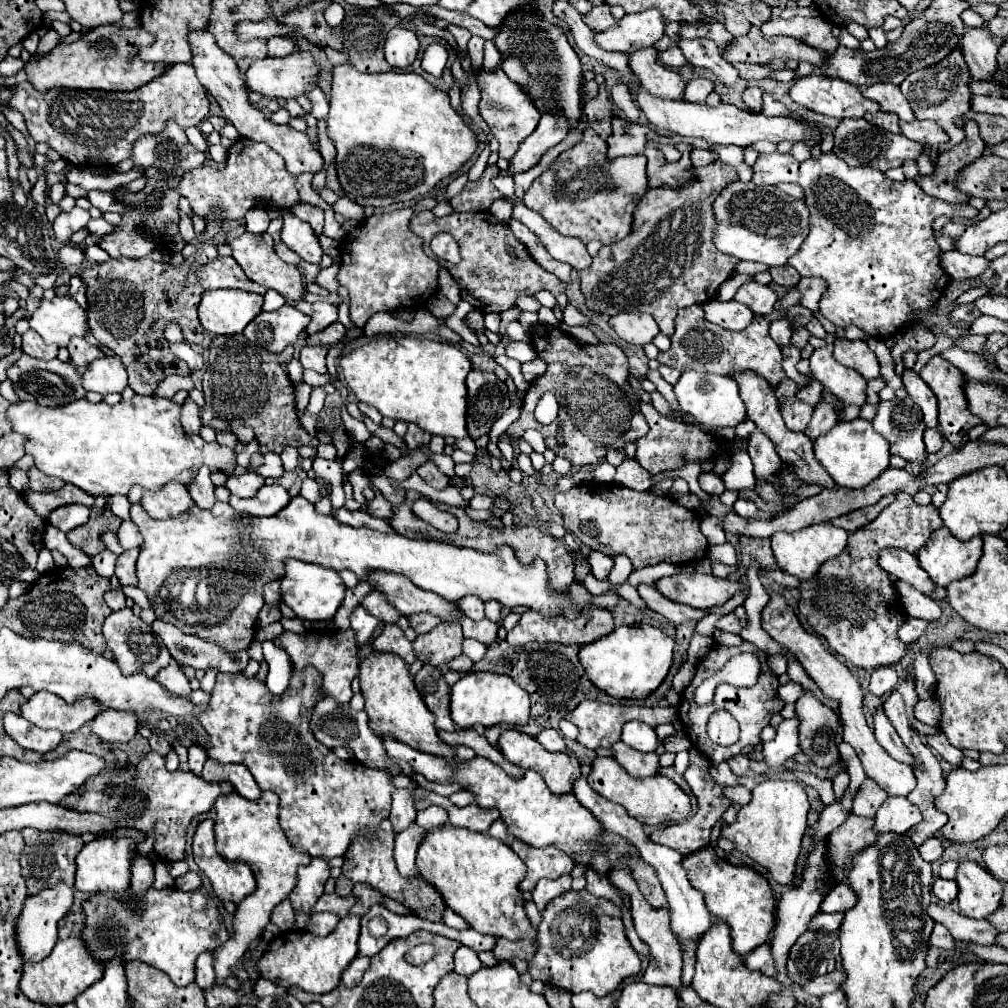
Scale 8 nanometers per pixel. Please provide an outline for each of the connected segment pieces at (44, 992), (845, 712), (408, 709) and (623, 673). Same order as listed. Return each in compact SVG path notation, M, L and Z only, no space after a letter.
M69 912L59 922L59 940L51 954L35 964L23 966L23 976L19 982L21 992L39 1004L53 1006L53 1004L69 1004L75 1002L75 998L87 990L91 984L95 984L103 976L103 966L91 958L91 954L85 950L85 944L81 940L81 926L85 924L83 912Z
M771 594L769 604L761 612L761 626L765 632L769 632L769 636L773 640L783 644L803 664L807 674L813 678L813 682L819 686L819 690L827 698L839 702L839 716L843 722L843 740L857 750L857 756L863 764L865 774L869 778L873 778L879 786L883 786L889 796L895 796L895 794L907 796L915 788L913 770L911 770L911 766L905 766L903 762L897 762L895 758L889 758L889 754L885 754L885 750L879 746L879 742L873 734L873 728L867 726L867 720L863 714L863 690L859 686L859 680L851 674L851 670L823 646L819 636L809 634L799 624L799 618L795 616L793 608L785 602L785 598L781 594Z
M373 650L367 652L367 656L361 660L359 666L359 682L361 682L361 694L365 698L365 712L369 714L369 726L381 736L391 734L393 738L409 744L415 750L445 756L447 760L455 758L455 748L441 742L435 718L425 706L421 694L417 692L413 678L409 674L409 666L397 658L397 654L373 654Z
M619 626L599 642L579 650L589 680L613 698L647 698L667 678L673 662L675 640L655 626Z

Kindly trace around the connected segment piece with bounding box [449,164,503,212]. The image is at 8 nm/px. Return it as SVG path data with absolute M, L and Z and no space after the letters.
M497 164L487 166L483 176L475 182L467 182L465 188L461 190L461 194L457 194L455 198L449 200L449 204L453 206L455 212L477 212L477 210L489 210L489 206L503 198L501 192L491 184L491 178L499 174Z

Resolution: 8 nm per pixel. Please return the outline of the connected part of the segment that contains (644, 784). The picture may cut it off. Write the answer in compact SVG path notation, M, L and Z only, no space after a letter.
M595 758L591 772L587 776L587 782L603 798L625 806L625 810L633 818L637 818L641 824L657 826L657 824L671 822L671 820L683 820L691 812L689 796L673 780L669 780L667 776L661 776L661 774L655 774L649 778L633 778L613 758Z

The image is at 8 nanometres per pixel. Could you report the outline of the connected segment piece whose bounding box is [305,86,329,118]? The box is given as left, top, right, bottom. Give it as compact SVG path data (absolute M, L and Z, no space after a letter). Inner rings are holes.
M313 86L313 90L309 90L305 96L307 96L307 98L311 100L311 104L313 104L311 114L313 114L315 118L319 116L317 112L321 112L321 114L325 114L325 116L327 116L327 112L329 112L329 102L327 102L327 98L325 98L325 94L321 92L321 88L319 88L319 86Z

